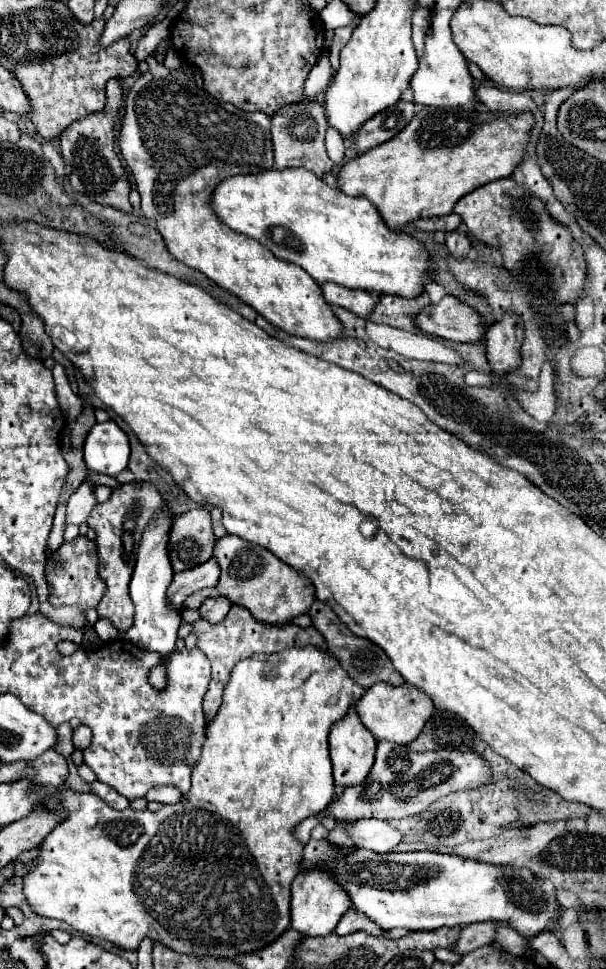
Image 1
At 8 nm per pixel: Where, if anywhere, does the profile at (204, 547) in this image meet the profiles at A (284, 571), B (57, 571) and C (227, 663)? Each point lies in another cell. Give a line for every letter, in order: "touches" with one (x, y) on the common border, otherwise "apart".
A: touches (213, 546)
B: apart
C: apart

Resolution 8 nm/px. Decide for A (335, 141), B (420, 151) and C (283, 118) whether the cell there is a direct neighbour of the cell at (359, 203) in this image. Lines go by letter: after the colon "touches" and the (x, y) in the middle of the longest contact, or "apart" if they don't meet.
A: apart
B: touches (372, 204)
C: touches (297, 168)

